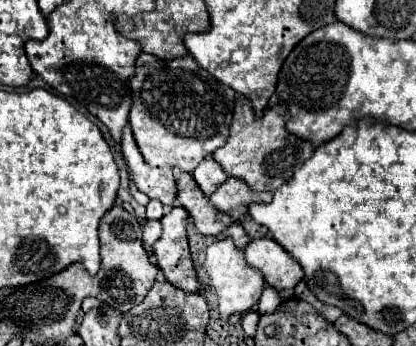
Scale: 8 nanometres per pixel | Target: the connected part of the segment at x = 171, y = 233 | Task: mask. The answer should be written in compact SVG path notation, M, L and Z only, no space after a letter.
M180 205L172 207L162 219L162 237L154 245L154 255L164 277L184 291L200 291L200 281L194 271L192 255L188 249L188 211Z

